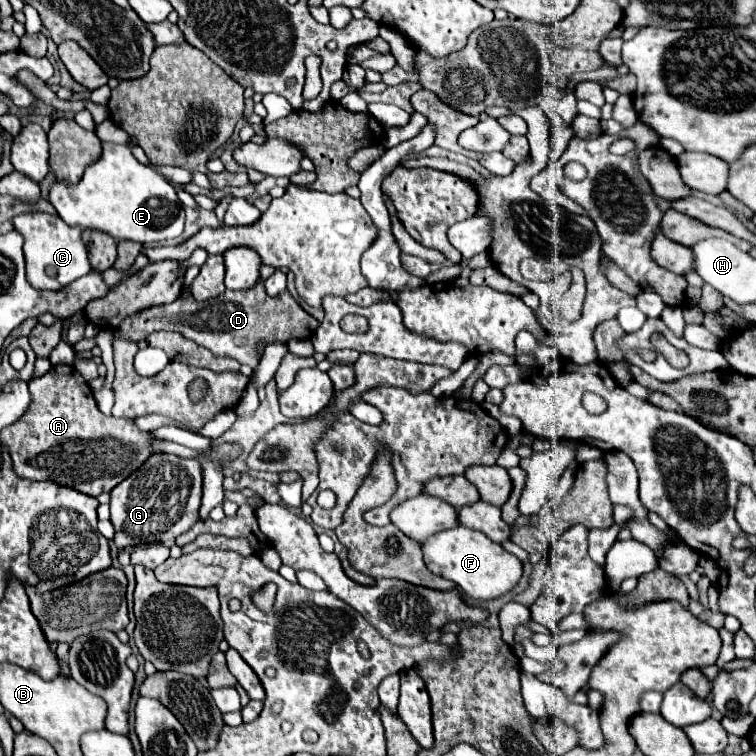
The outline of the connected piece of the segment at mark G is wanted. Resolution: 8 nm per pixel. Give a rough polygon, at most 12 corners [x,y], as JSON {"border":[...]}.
{"border":[[153,453],[111,491],[117,549],[199,521],[197,459]]}

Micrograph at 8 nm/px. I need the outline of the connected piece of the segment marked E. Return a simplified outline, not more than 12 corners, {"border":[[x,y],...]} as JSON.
{"border":[[103,143],[49,201],[117,241],[183,233],[175,187],[129,147]]}

